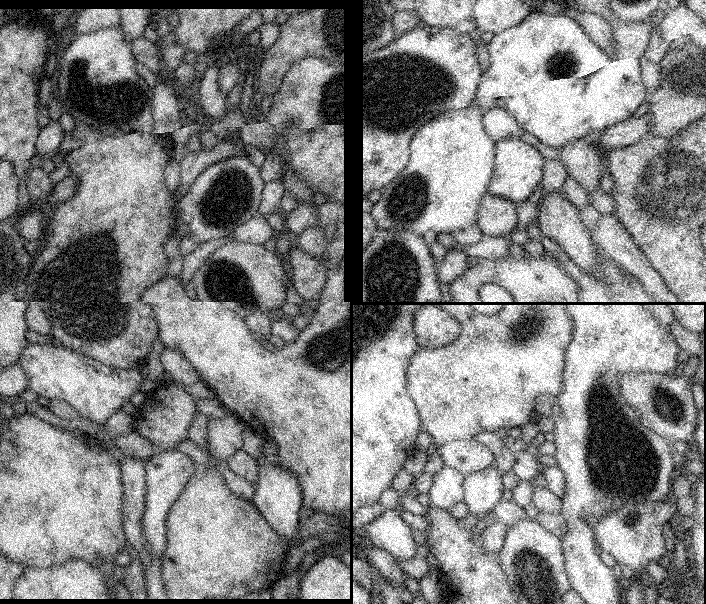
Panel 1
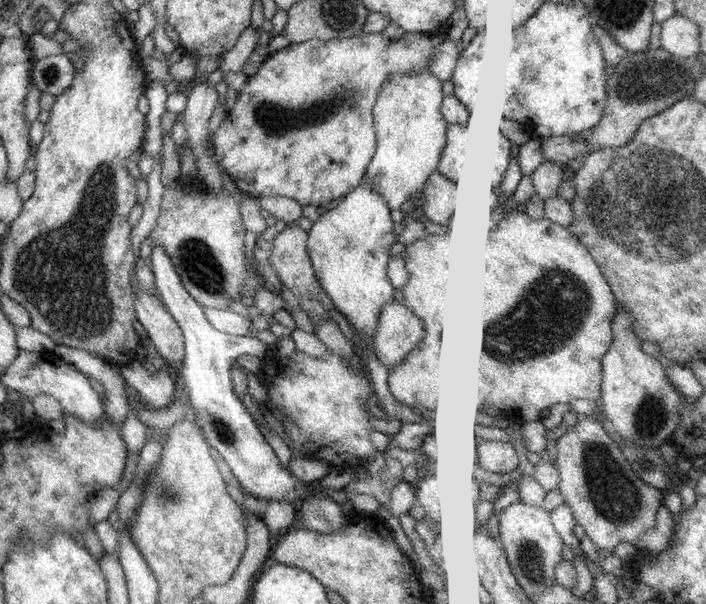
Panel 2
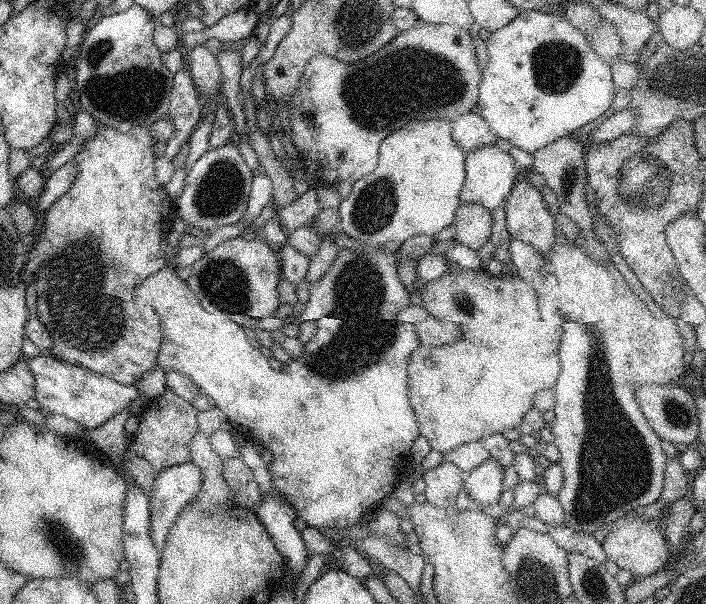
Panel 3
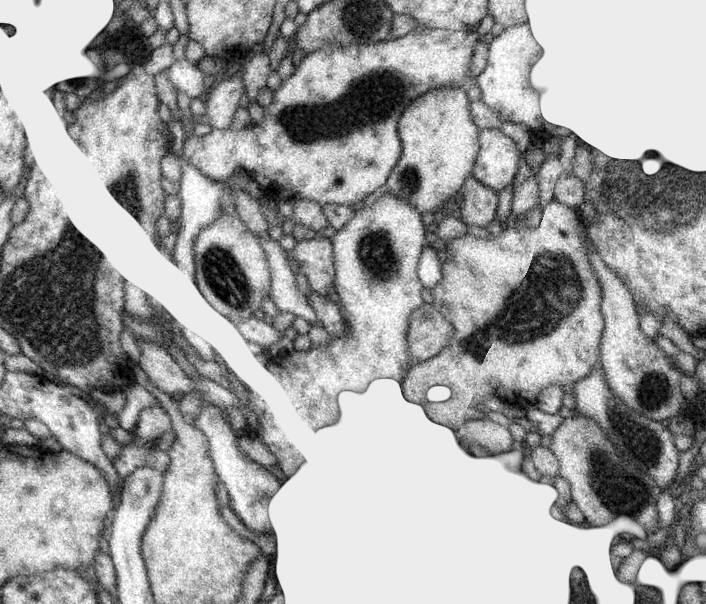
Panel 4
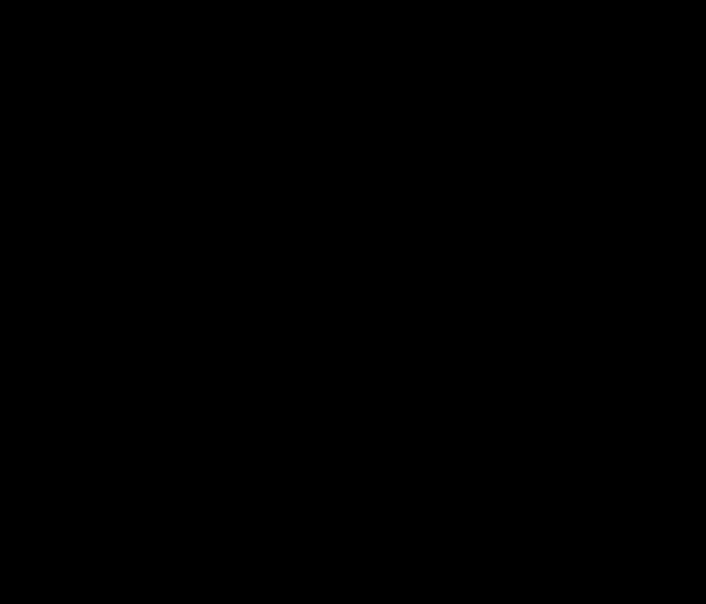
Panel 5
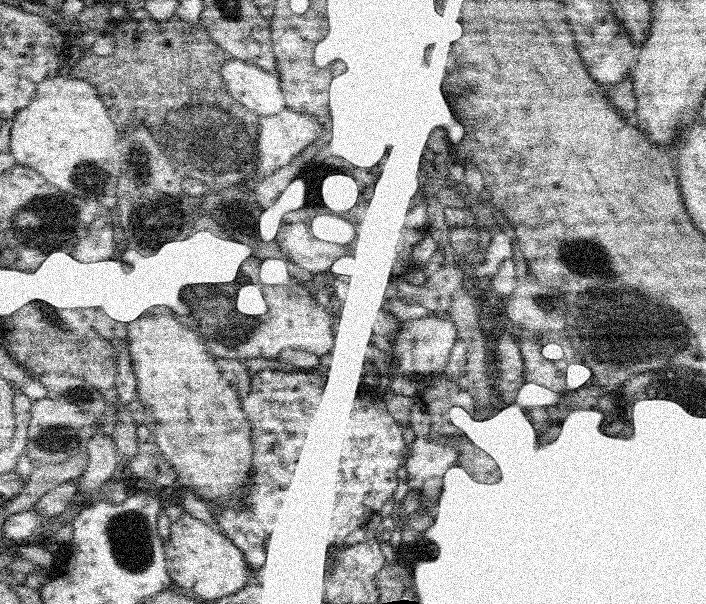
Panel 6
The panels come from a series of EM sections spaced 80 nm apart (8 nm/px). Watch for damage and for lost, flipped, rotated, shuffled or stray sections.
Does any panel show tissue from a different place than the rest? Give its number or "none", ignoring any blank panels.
6

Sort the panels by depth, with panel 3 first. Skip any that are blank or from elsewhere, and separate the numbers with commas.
3, 1, 4, 2

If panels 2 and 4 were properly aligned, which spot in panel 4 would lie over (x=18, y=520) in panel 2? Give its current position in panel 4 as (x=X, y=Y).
(x=14, y=537)

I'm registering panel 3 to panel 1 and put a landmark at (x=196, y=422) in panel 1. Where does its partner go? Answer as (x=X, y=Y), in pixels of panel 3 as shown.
(x=196, y=431)

